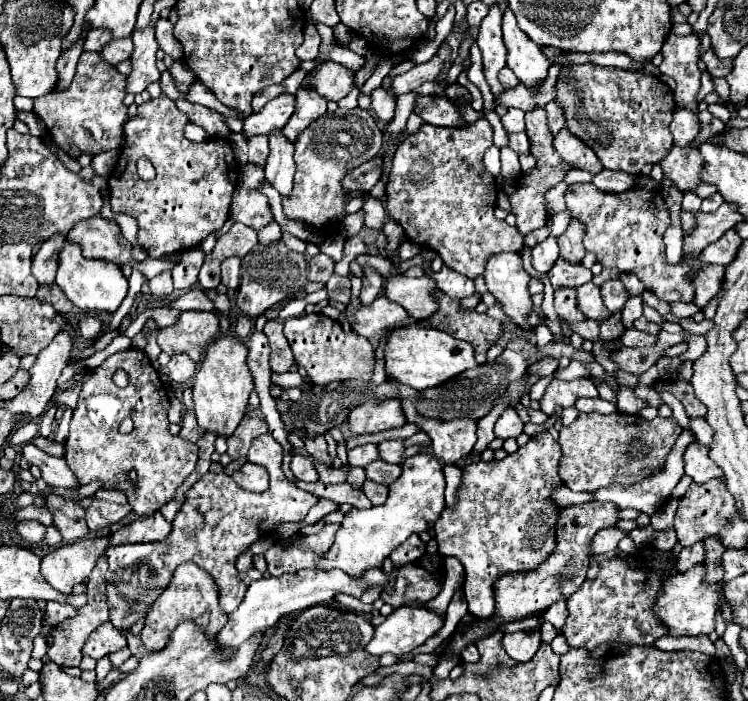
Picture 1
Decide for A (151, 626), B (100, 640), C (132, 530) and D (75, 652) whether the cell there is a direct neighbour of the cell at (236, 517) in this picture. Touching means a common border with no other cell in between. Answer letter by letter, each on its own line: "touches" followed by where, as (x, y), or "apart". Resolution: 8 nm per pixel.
A: touches (199, 567)
B: touches (115, 626)
C: touches (144, 543)
D: touches (105, 586)

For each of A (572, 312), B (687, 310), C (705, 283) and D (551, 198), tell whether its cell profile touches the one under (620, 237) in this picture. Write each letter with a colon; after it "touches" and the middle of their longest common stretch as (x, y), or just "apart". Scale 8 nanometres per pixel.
A: apart
B: touches (681, 301)
C: touches (692, 286)
D: touches (565, 197)

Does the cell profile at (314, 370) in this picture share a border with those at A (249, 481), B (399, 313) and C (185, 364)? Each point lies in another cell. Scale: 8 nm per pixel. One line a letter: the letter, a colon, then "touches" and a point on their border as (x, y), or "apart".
A: apart
B: touches (359, 334)
C: apart

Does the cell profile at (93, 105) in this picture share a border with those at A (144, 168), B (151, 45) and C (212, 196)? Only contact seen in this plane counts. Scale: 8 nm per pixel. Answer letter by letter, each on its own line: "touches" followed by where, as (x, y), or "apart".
A: apart
B: touches (125, 85)
C: touches (122, 126)

